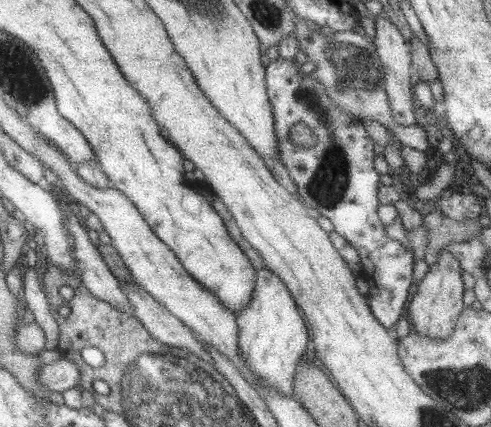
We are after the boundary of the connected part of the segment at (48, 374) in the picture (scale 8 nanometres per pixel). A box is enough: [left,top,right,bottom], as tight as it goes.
[38,357,81,393]

